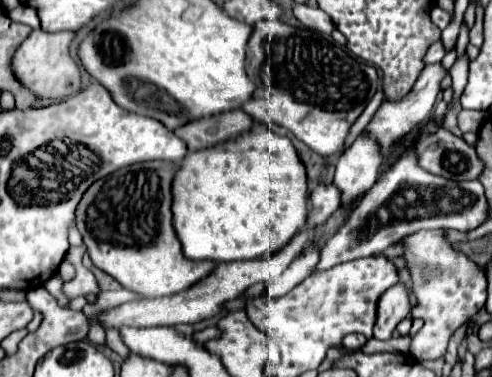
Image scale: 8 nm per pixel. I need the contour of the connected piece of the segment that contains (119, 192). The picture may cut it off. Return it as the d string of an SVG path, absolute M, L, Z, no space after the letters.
M147 161L117 169L111 175L95 181L83 193L83 199L75 209L75 225L83 235L83 243L93 265L109 273L125 289L131 289L143 297L165 297L179 293L215 269L213 261L191 261L181 251L181 243L171 225L171 179L175 171L177 163L169 161Z

